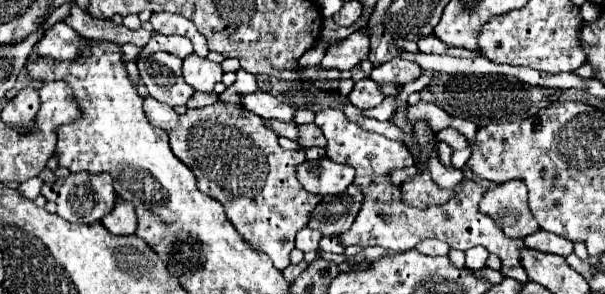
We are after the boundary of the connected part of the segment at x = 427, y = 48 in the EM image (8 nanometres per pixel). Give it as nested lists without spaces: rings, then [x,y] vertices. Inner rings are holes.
[[[434,35],[422,37],[418,41],[418,47],[420,47],[422,53],[438,53],[438,55],[452,55],[452,57],[478,57],[478,53],[472,53],[470,49],[460,49],[460,47],[444,45],[444,41],[440,41]]]

